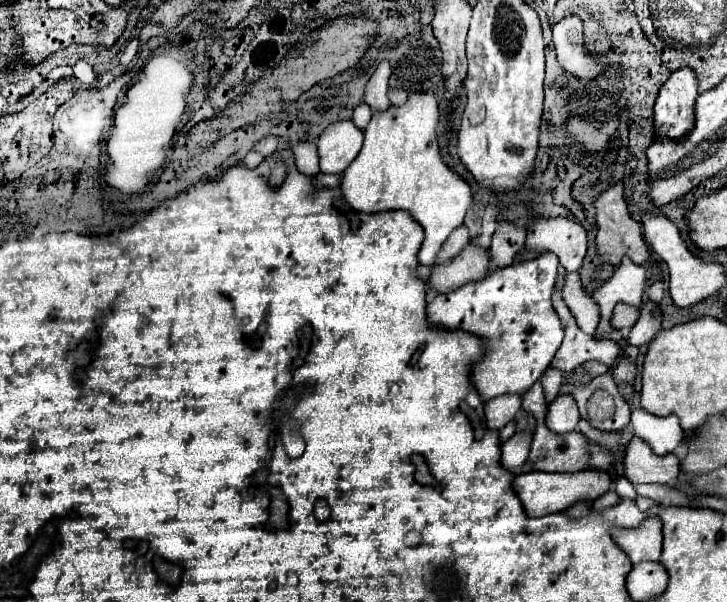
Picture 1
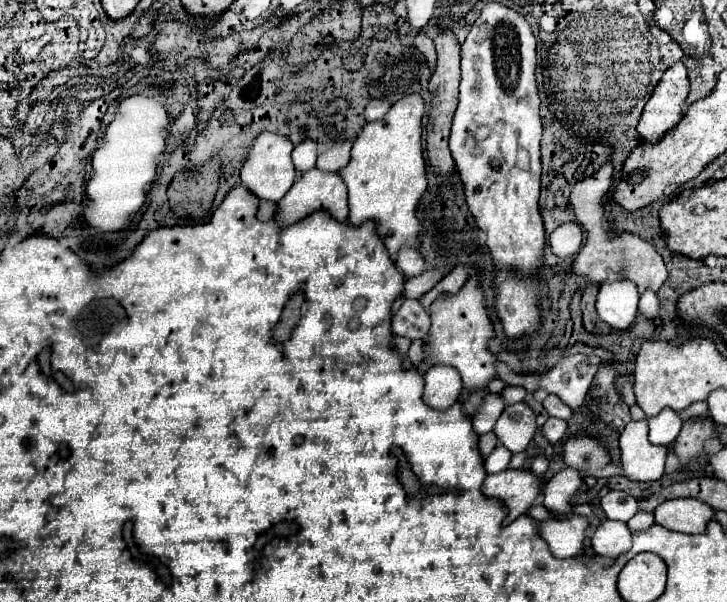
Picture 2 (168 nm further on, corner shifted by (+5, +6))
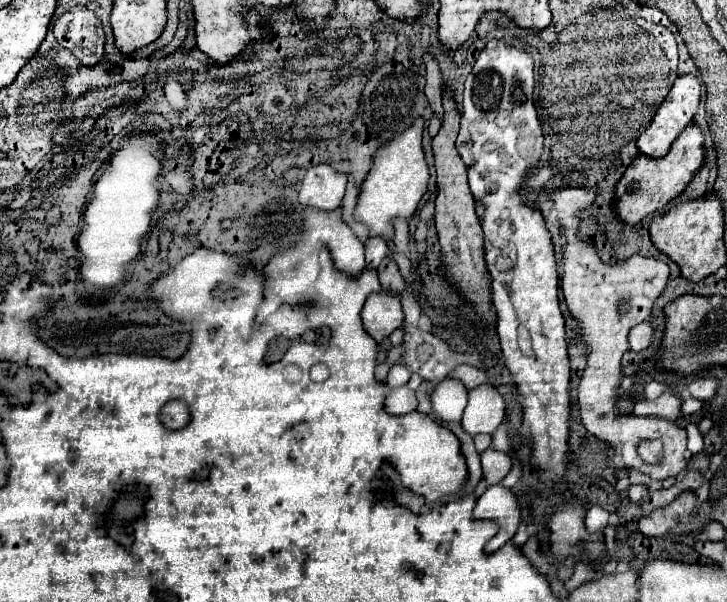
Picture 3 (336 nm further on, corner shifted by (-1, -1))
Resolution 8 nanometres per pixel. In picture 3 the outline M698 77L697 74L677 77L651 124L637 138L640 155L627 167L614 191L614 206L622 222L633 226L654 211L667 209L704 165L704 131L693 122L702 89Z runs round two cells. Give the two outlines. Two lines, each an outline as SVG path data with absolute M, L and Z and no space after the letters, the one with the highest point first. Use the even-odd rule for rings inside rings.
M697 74L681 75L677 77L669 94L657 109L651 124L642 131L637 138L637 148L640 154L647 155L649 158L665 157L671 148L671 144L681 134L681 131L693 122L694 115L698 112L699 100L701 95L701 85Z
M692 122L673 141L665 157L649 158L640 154L627 167L614 191L614 206L622 222L636 225L659 209L667 209L672 200L681 195L695 177L705 159L704 131Z

